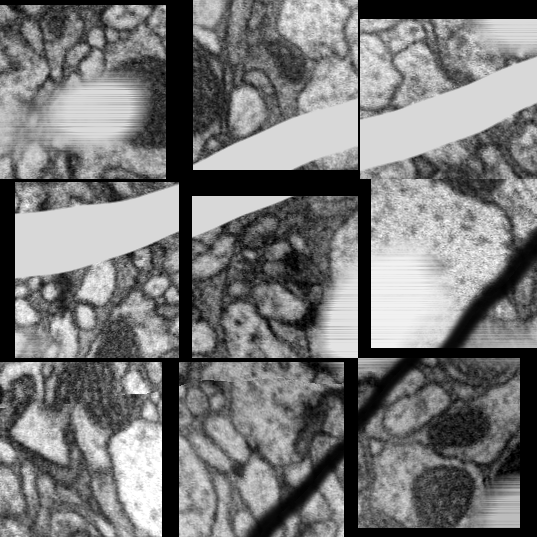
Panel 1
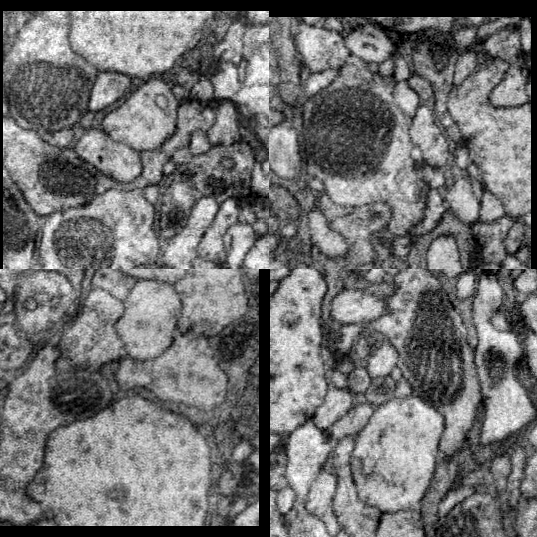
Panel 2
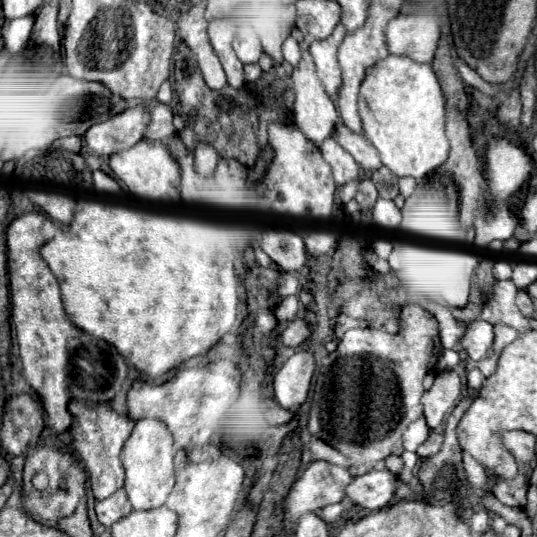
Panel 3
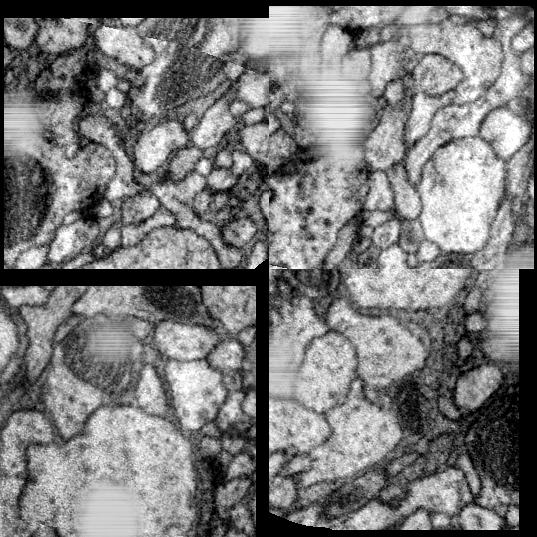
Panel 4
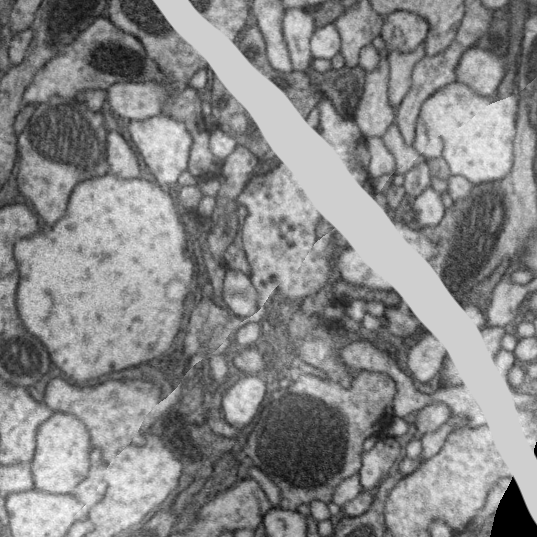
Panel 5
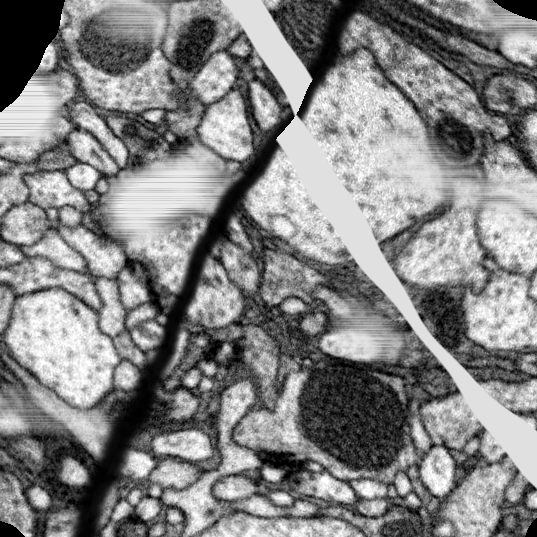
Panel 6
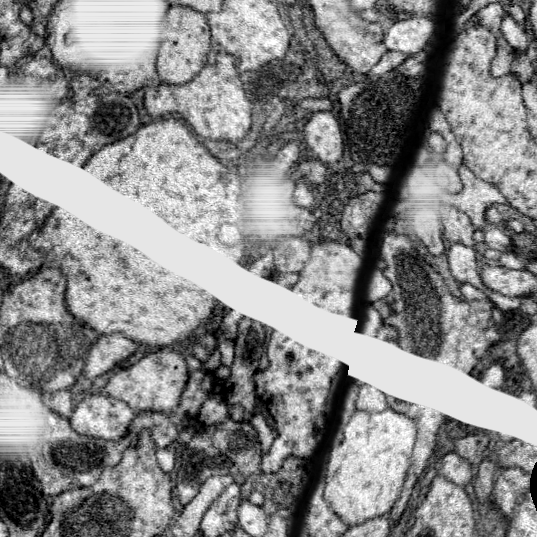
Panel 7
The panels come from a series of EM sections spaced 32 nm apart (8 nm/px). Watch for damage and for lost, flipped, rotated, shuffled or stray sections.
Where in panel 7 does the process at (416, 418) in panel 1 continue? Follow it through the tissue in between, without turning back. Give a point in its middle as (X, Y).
(102, 416)

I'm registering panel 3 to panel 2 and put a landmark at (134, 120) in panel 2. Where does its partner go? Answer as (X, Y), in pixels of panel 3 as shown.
(140, 170)

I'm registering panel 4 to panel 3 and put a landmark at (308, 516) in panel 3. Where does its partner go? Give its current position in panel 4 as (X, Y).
(424, 511)

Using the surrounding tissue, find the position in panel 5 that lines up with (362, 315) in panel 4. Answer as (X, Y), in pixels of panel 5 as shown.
(82, 387)

